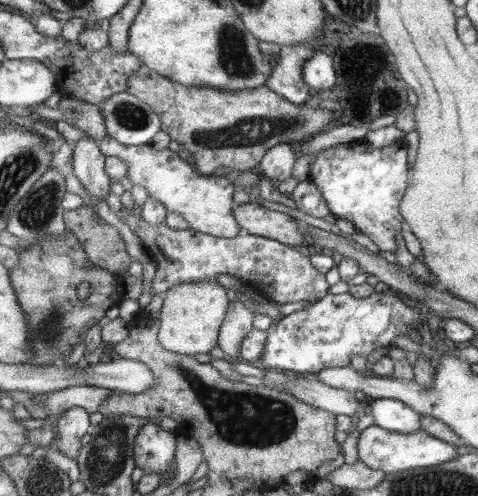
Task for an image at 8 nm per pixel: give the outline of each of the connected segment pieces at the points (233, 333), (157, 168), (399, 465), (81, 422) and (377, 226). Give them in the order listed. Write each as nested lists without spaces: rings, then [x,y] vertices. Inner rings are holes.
[[[240,299],[234,300],[228,318],[222,323],[221,336],[218,339],[218,346],[230,361],[240,359],[243,340],[254,329],[253,318],[254,313],[244,307]]]
[[[115,138],[95,139],[102,154],[116,156],[126,163],[126,177],[134,186],[143,186],[149,198],[159,200],[167,212],[184,217],[189,228],[210,236],[234,238],[240,232],[240,225],[234,220],[234,184],[224,176],[203,175],[184,161],[178,152],[169,148],[158,150],[148,145],[126,146]]]
[[[370,425],[364,429],[358,438],[358,459],[370,469],[384,472],[385,475],[394,474],[400,470],[410,470],[419,467],[430,467],[445,464],[454,460],[458,454],[458,445],[448,444],[438,440],[434,436],[420,430],[413,434],[390,432],[389,429],[380,428],[378,425]]]
[[[72,407],[64,411],[58,422],[58,440],[54,445],[68,458],[77,461],[81,449],[82,439],[88,438],[92,425],[90,424],[90,413],[83,408]]]
[[[365,140],[354,141],[323,150],[310,163],[308,180],[318,186],[330,212],[352,222],[388,257],[396,252],[396,234],[406,227],[398,212],[409,186],[406,147],[404,140],[384,148],[374,148]]]

